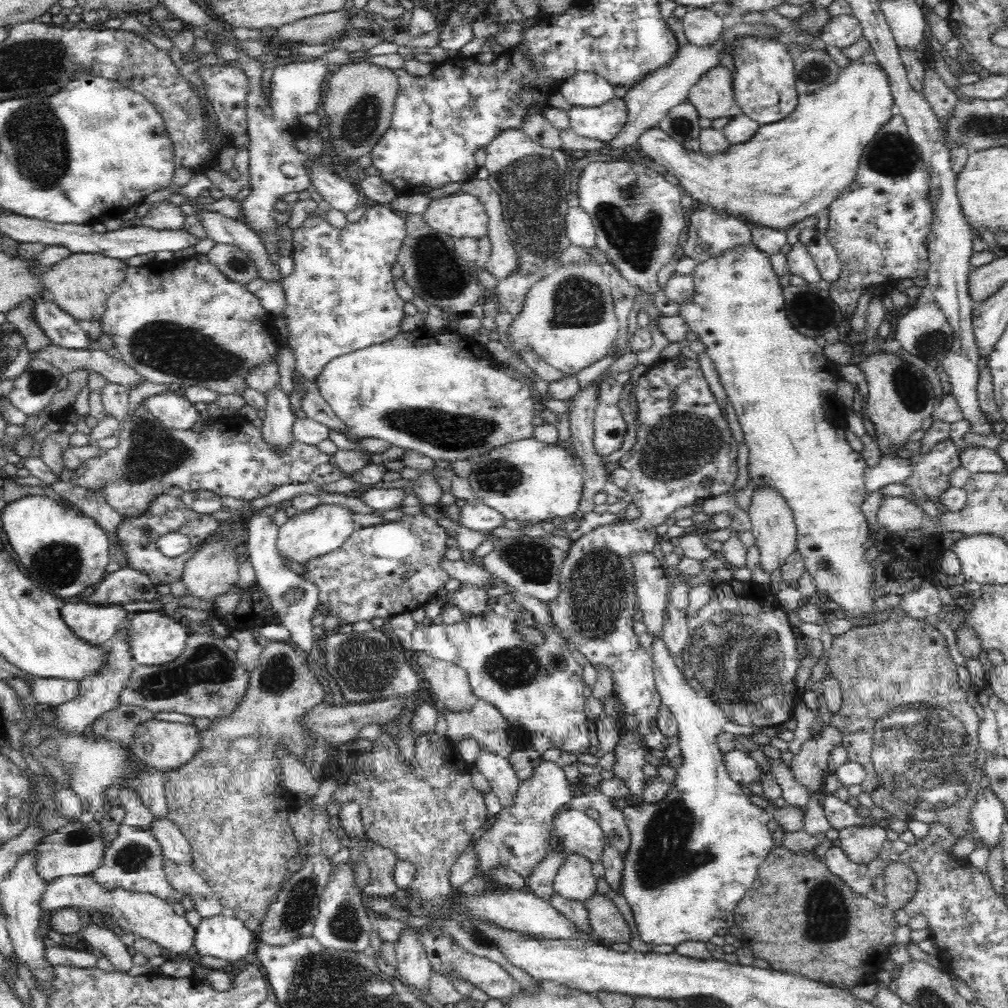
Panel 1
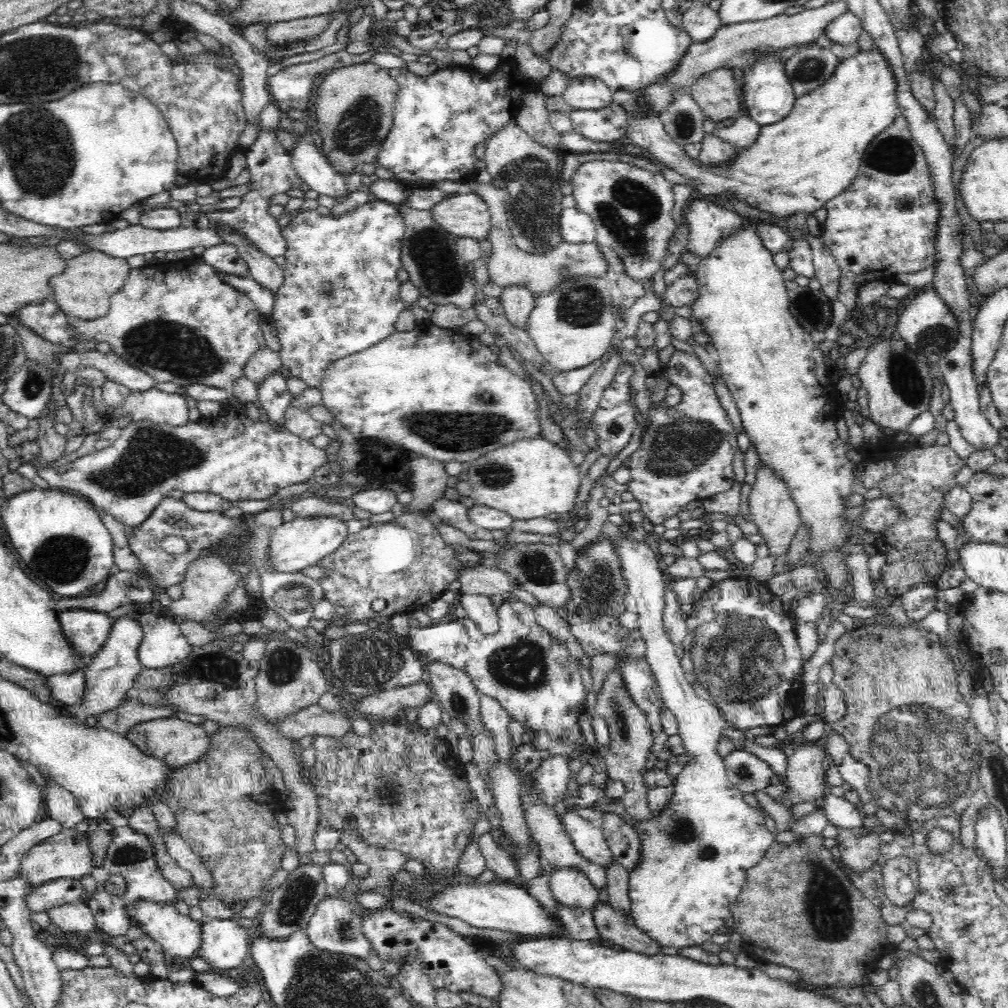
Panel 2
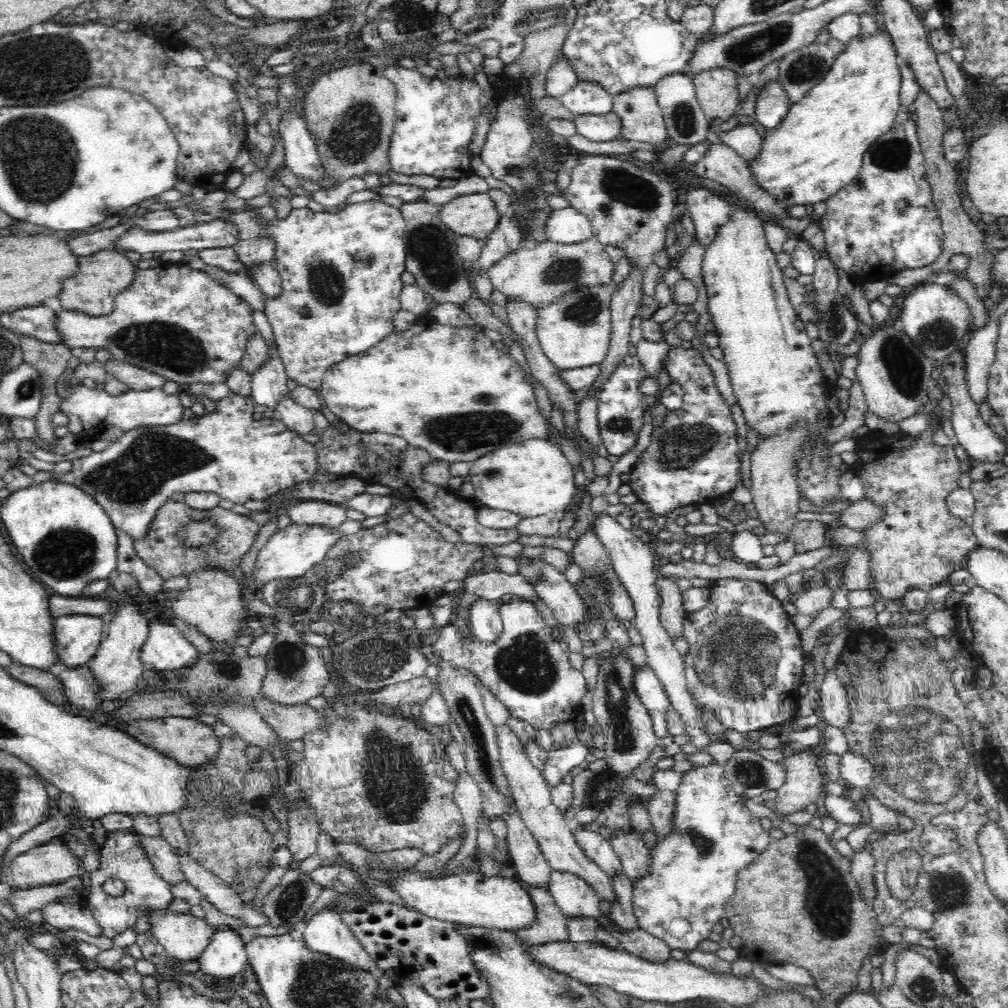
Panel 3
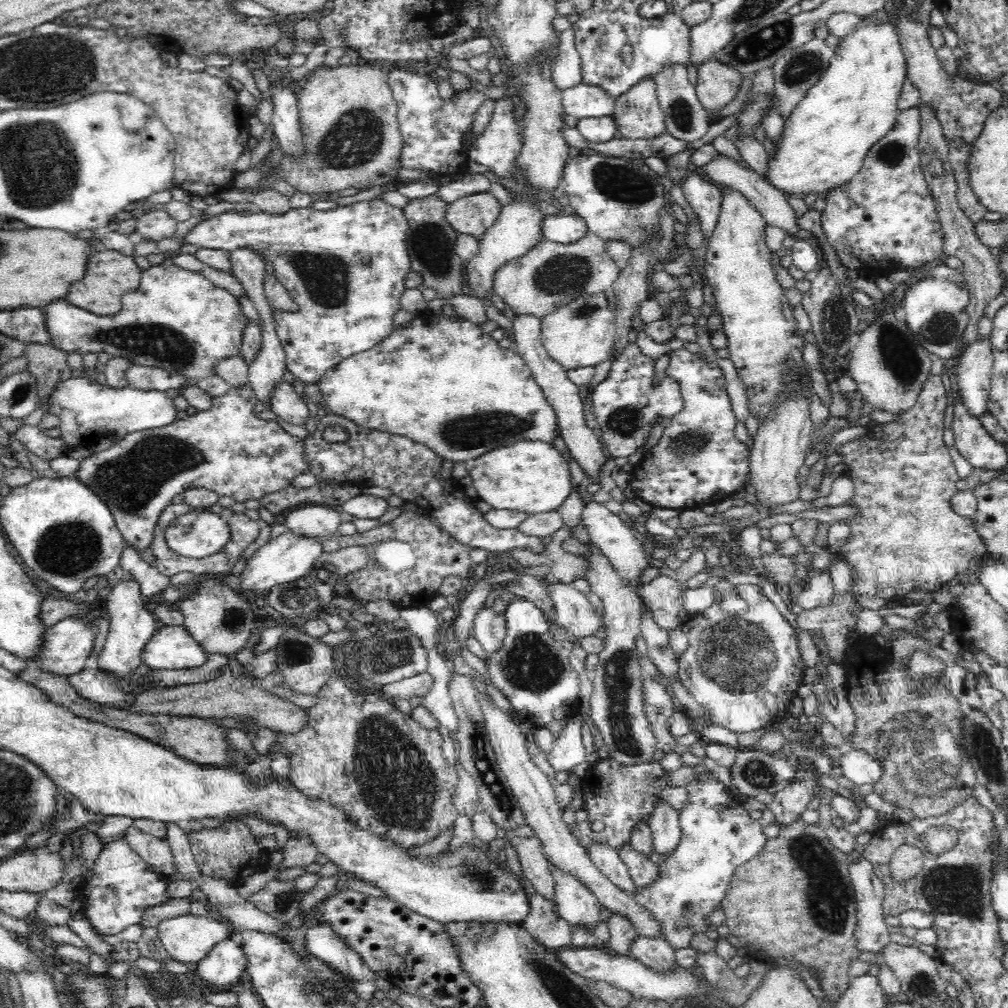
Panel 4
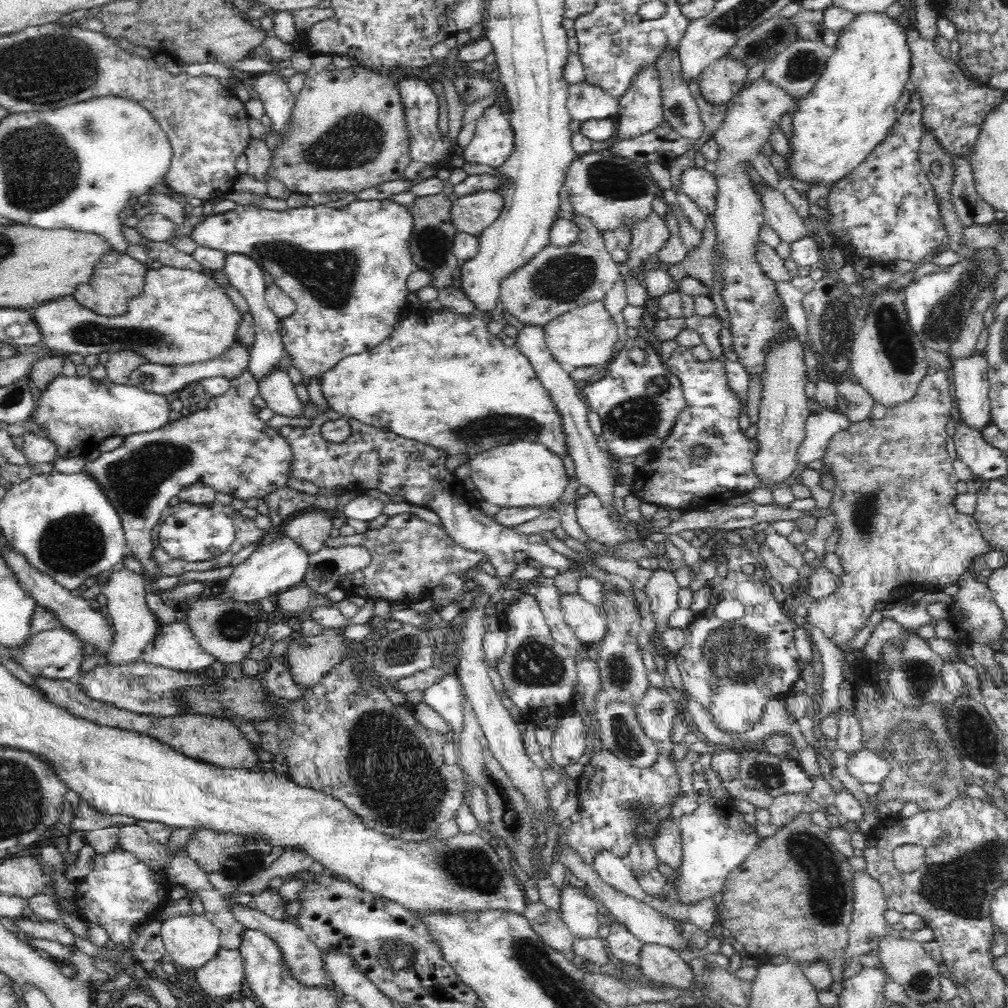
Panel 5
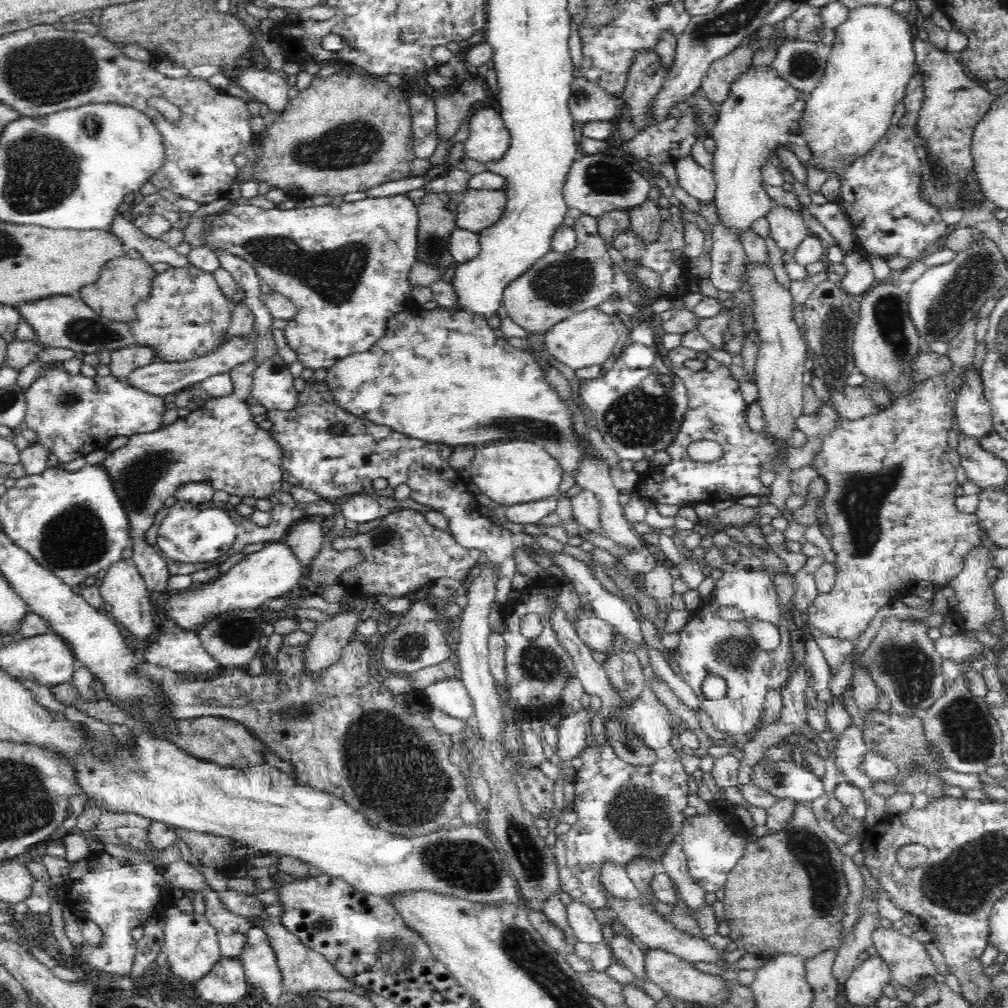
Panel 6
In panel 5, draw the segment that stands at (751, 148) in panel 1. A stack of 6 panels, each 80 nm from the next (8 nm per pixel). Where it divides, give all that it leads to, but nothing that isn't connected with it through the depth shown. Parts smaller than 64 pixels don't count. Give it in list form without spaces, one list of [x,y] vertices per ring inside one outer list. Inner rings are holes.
[[[870,11],[856,14],[854,20],[838,34],[834,48],[824,72],[813,89],[799,101],[796,113],[792,116],[793,131],[788,138],[790,152],[785,158],[786,166],[792,178],[802,180],[808,186],[830,186],[838,182],[885,139],[897,121],[895,106],[910,78],[911,53],[904,28],[886,14],[870,14]],[[647,63],[632,78],[628,90],[617,98],[618,123],[614,138],[622,140],[656,130],[664,121],[660,79],[656,64]]]

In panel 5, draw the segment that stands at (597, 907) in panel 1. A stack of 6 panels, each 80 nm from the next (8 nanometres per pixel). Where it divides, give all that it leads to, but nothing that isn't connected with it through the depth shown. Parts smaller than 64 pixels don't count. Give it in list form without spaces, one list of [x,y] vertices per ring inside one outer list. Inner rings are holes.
[[[642,945],[640,962],[642,976],[666,987],[692,988],[694,975],[674,949],[662,945]]]

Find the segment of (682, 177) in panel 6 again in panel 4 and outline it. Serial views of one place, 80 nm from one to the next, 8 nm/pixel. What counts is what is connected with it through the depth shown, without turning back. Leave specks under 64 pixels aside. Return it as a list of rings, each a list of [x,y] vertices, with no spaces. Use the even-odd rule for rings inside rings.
[[[692,173],[686,176],[681,189],[693,214],[698,217],[703,237],[711,238],[718,222],[719,207],[722,206],[721,186],[711,180],[705,180],[700,174]]]

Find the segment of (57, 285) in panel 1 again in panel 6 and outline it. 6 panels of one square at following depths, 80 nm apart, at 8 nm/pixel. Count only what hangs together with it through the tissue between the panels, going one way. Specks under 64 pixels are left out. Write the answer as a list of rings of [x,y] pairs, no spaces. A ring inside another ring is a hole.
[[[124,256],[106,264],[98,282],[84,286],[78,298],[82,299],[93,312],[110,321],[133,325],[138,320],[138,305],[149,300],[150,294],[153,293],[153,280],[156,277],[152,265],[146,263],[146,260]]]

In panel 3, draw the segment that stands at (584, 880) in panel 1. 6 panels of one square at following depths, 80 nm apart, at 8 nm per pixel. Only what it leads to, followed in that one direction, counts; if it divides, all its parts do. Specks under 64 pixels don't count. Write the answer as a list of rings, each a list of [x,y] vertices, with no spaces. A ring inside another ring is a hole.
[[[554,870],[547,888],[559,912],[568,917],[590,917],[596,919],[600,914],[600,900],[594,889],[582,878],[570,872]]]

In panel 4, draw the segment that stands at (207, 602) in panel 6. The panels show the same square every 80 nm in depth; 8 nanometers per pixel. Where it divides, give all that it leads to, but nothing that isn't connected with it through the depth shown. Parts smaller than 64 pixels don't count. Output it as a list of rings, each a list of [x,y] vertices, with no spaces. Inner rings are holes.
[[[288,530],[280,536],[271,538],[263,544],[249,559],[243,573],[237,574],[240,588],[256,590],[260,594],[268,594],[276,585],[295,585],[312,568],[314,560],[324,552],[324,539],[312,539],[294,535]]]

